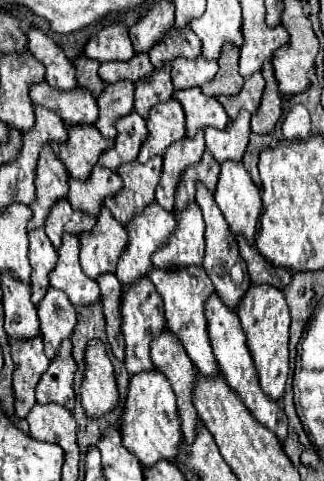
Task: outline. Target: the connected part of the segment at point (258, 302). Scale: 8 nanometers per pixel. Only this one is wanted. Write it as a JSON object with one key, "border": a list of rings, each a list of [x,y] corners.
{"border":[[[251,286],[247,294],[243,296],[239,308],[237,308],[243,332],[247,336],[247,348],[251,352],[253,364],[257,368],[259,386],[263,388],[263,394],[269,400],[281,400],[283,388],[289,372],[289,308],[283,298],[283,292],[273,286]]]}

